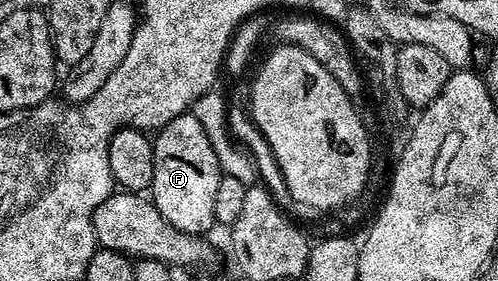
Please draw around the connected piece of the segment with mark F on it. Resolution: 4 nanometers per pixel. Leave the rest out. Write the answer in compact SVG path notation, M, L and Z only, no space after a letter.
M192 113L174 117L155 132L152 145L154 177L150 188L152 204L174 229L197 237L214 227L214 196L222 174L214 145L206 129Z

